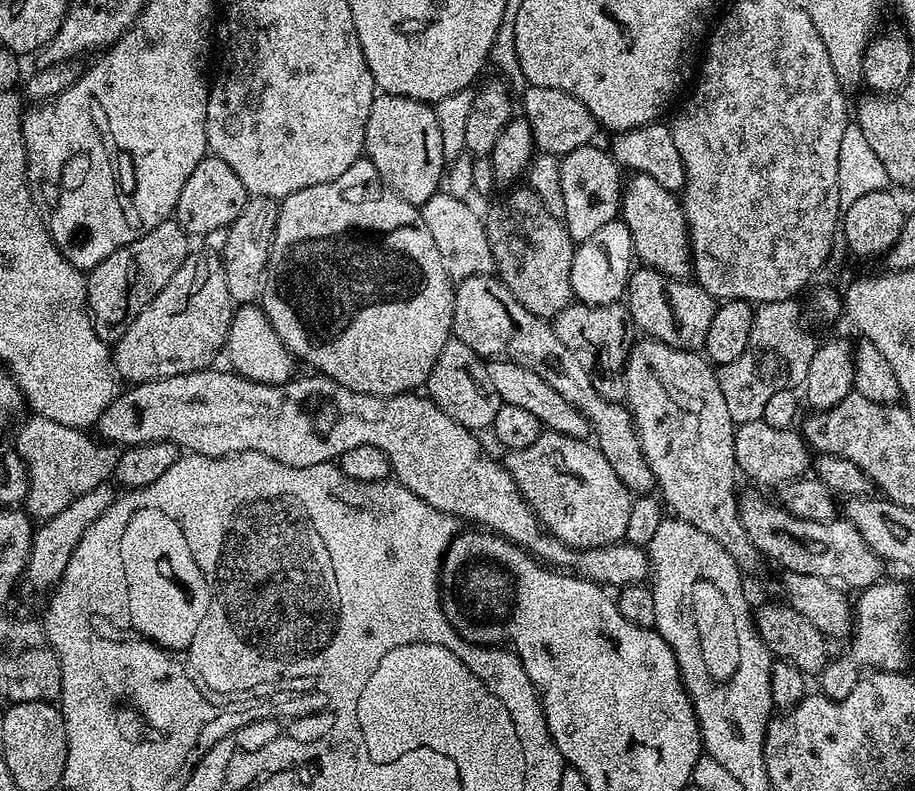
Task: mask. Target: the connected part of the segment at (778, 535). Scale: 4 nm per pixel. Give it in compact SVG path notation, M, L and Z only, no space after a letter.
M741 495L739 502L740 520L750 542L754 542L761 557L768 559L769 556L777 560L781 569L820 576L829 582L837 580L841 585L849 584L855 590L866 589L885 575L885 561L874 554L870 546L866 546L866 538L862 538L862 534L858 534L858 530L846 518L837 518L828 524L803 520L781 508L779 503L772 501L771 504L760 496Z

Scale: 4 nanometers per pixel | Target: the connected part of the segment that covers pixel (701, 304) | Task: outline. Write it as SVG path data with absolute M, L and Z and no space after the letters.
M640 266L628 280L626 307L631 323L635 327L637 324L647 339L694 352L704 347L706 330L710 330L710 321L714 319L718 301L695 282L675 280L658 270Z

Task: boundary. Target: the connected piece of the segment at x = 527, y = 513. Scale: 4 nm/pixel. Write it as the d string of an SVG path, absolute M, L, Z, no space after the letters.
M231 370L216 371L174 374L170 378L131 385L127 389L129 392L121 391L116 395L98 418L94 428L99 439L117 446L170 442L193 456L233 456L239 452L261 452L266 454L266 458L274 458L274 462L282 462L291 468L339 461L340 456L354 446L378 446L378 450L382 450L390 462L392 476L402 486L418 494L422 502L455 516L457 521L473 520L476 523L473 525L483 526L489 532L506 537L545 565L571 570L575 575L593 580L601 586L642 584L649 579L648 553L643 547L617 542L604 548L579 549L566 546L554 538L541 526L539 518L522 498L507 467L484 453L483 446L476 441L477 433L454 422L454 418L447 416L433 400L423 395L371 396L350 390L328 376L319 374L297 375L285 384L259 384Z

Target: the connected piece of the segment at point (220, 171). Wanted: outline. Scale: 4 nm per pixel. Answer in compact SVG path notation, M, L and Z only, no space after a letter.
M206 154L202 162L194 166L190 178L186 178L186 186L182 186L182 194L178 194L174 219L189 237L205 236L208 238L214 230L229 228L234 218L242 214L242 206L246 206L249 198L250 193L246 190L246 186L242 186L238 174L234 174L234 170L230 170L230 166L222 162L222 158Z

